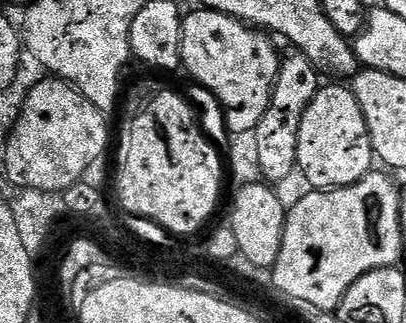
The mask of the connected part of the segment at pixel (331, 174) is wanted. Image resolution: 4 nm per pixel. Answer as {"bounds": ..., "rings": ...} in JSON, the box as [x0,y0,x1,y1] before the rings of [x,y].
{"bounds":[297,85,373,189],"rings":[[[335,85],[339,87],[320,86],[319,92],[313,97],[313,101],[309,105],[309,109],[305,109],[305,117],[301,121],[301,133],[297,137],[297,157],[299,158],[298,170],[303,171],[305,178],[311,182],[310,186],[315,189],[334,189],[337,187],[352,187],[352,185],[367,176],[368,171],[373,167],[373,152],[371,150],[371,138],[369,137],[369,129],[365,125],[365,117],[361,113],[361,105],[357,101],[354,90],[347,85]]]}

